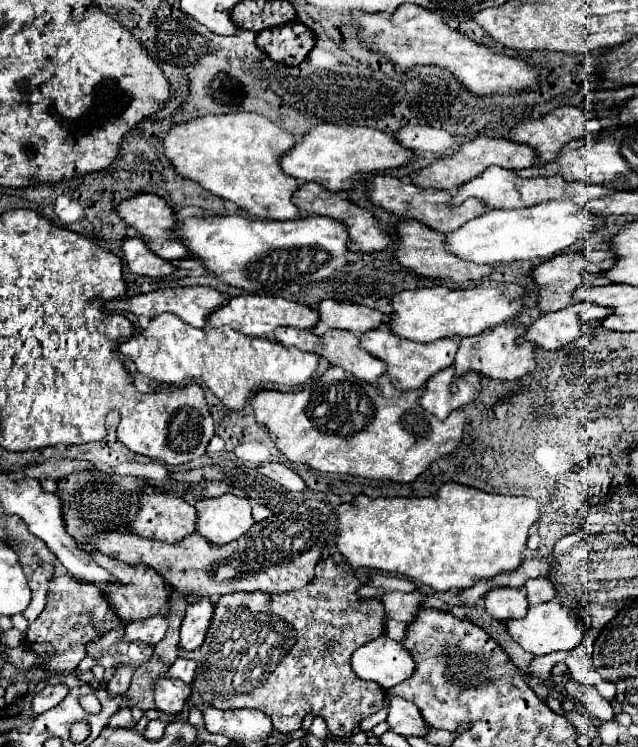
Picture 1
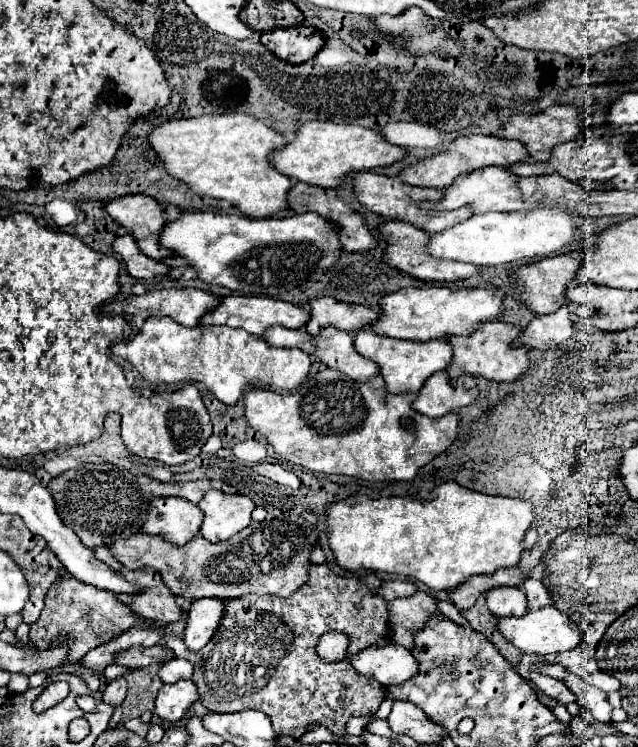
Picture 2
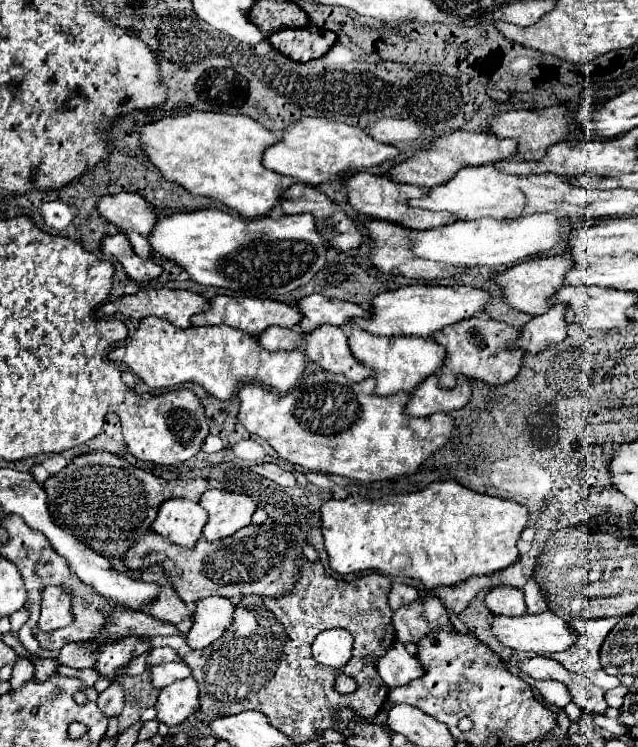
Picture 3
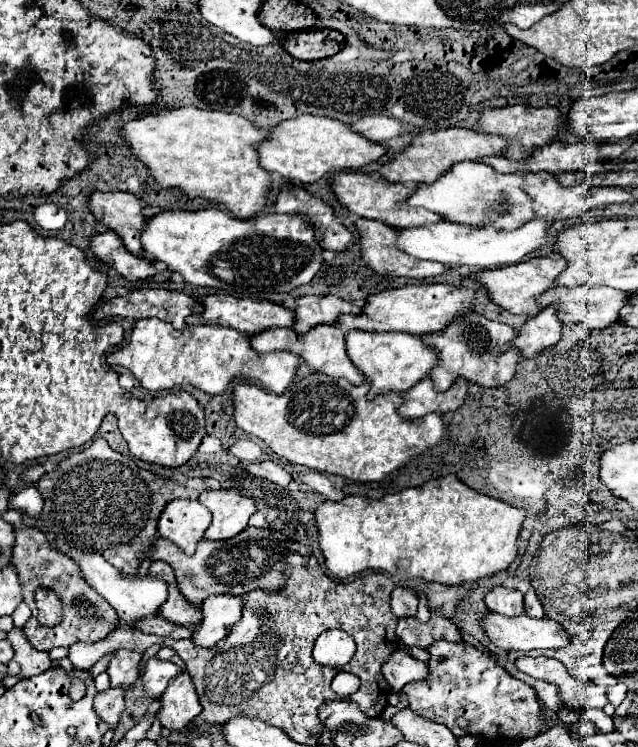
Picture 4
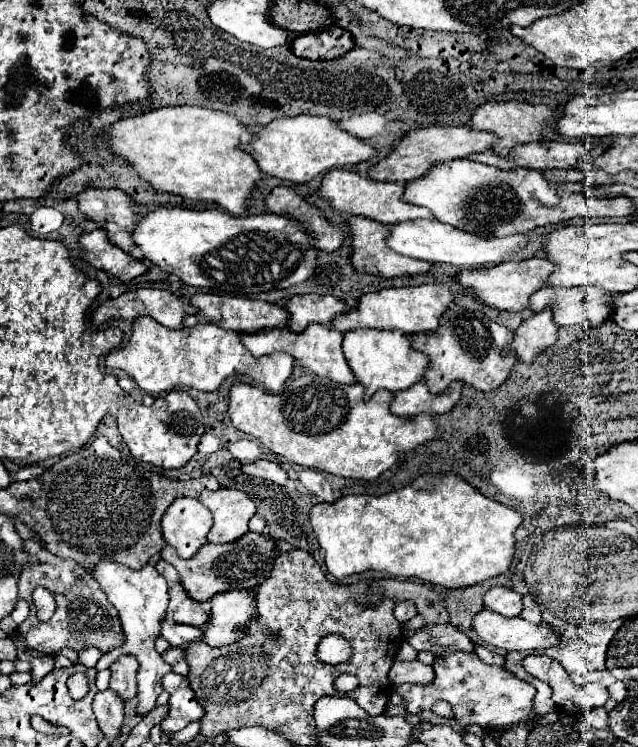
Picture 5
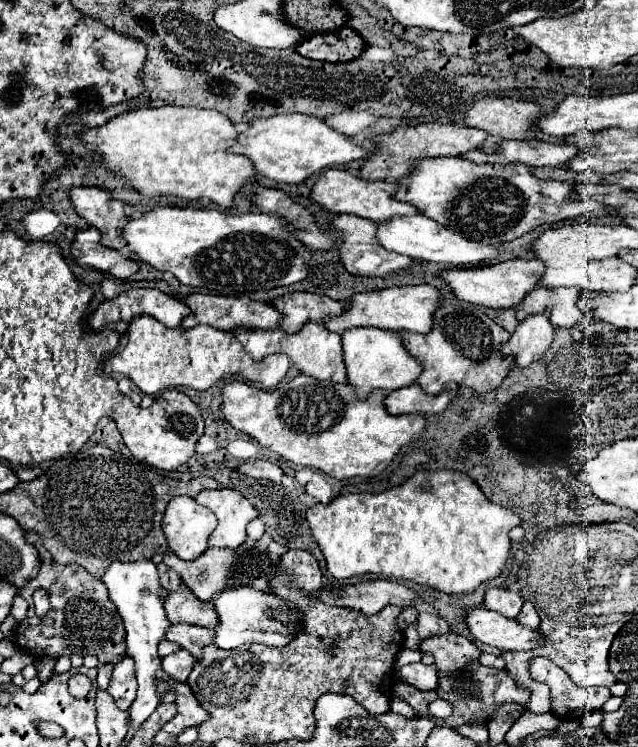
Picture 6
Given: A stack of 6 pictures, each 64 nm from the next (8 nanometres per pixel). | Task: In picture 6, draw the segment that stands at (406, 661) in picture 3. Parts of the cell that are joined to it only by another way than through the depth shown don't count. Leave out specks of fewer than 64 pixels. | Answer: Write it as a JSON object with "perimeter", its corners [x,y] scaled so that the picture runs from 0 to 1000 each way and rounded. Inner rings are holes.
{"perimeter":[[[661,886],[636,889],[636,892],[630,892],[624,897],[624,905],[633,913],[652,918],[661,926],[674,926],[674,924],[683,924],[687,921],[687,897],[683,897],[680,889],[677,892],[668,892]]]}

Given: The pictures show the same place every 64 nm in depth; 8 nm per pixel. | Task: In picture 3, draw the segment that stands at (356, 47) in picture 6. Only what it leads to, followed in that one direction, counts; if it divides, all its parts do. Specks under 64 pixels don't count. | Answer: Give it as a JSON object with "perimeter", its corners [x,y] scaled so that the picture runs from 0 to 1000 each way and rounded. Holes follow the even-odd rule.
{"perimeter":[[[467,37],[467,40],[439,40],[423,46],[423,59],[439,67],[445,75],[464,83],[486,83],[498,75],[508,75],[527,56],[527,46],[505,37]]]}

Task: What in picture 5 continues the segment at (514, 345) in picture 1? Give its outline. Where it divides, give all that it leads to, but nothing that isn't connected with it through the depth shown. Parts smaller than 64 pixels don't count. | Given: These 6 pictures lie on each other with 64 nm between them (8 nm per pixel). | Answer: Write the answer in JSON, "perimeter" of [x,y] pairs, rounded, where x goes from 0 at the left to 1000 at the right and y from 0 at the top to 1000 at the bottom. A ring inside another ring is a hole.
{"perimeter":[[[712,410],[702,412],[696,423],[690,423],[690,439],[683,444],[643,450],[646,466],[665,471],[674,479],[674,487],[665,498],[665,511],[677,527],[696,525],[712,509],[737,514],[755,525],[777,522],[799,503],[799,495],[809,485],[806,471],[790,471],[790,463],[796,463],[803,452],[803,442],[771,431],[765,423],[759,423],[759,418],[721,415]]]}

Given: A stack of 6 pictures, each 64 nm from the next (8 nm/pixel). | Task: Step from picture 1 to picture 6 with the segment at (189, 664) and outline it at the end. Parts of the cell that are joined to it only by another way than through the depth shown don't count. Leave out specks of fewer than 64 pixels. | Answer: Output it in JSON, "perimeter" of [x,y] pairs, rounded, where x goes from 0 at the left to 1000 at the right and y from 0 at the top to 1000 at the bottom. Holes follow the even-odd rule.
{"perimeter":[[[213,750],[210,755],[191,755],[179,752],[160,779],[169,784],[172,803],[185,814],[194,838],[197,838],[197,873],[213,886],[213,908],[216,908],[216,932],[210,942],[204,945],[204,969],[210,977],[216,977],[229,961],[245,950],[248,934],[245,934],[245,900],[254,894],[254,884],[248,878],[248,862],[257,854],[257,846],[263,846],[263,827],[254,814],[254,801],[248,801],[251,779],[248,779],[248,763],[238,755],[238,750]]]}

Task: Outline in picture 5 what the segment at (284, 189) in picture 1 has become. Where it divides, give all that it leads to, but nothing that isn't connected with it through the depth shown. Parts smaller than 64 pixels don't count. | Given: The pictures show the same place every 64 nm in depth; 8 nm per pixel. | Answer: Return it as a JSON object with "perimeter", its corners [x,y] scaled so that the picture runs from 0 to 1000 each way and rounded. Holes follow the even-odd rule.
{"perimeter":[[[270,142],[248,145],[235,150],[223,150],[204,158],[188,158],[182,166],[169,169],[160,177],[169,185],[172,201],[188,209],[201,222],[207,222],[223,241],[229,241],[245,257],[266,257],[298,268],[329,268],[345,273],[354,284],[367,289],[379,289],[386,284],[386,268],[398,252],[398,246],[411,238],[408,225],[398,212],[379,203],[373,195],[395,187],[395,179],[382,171],[382,166],[354,150],[326,147],[313,142]]]}

